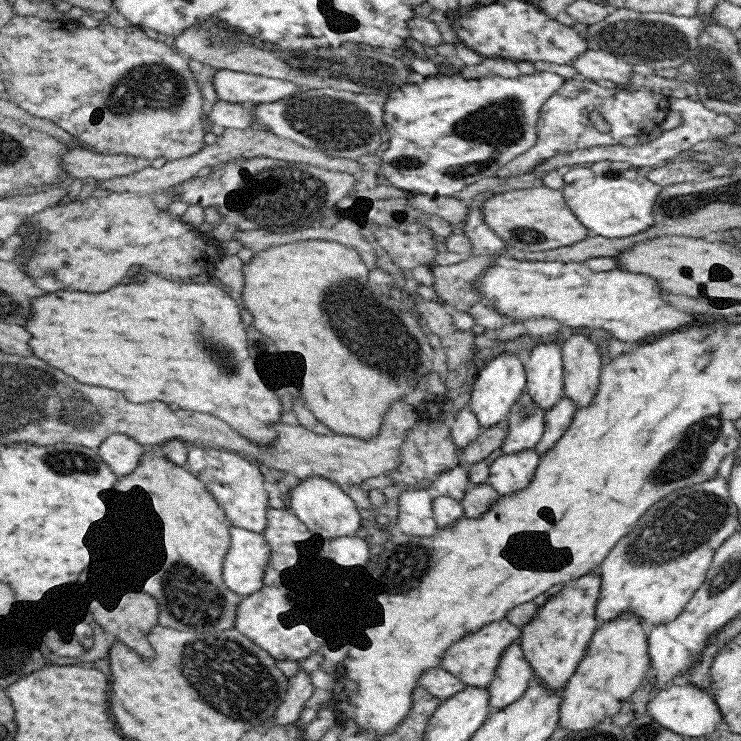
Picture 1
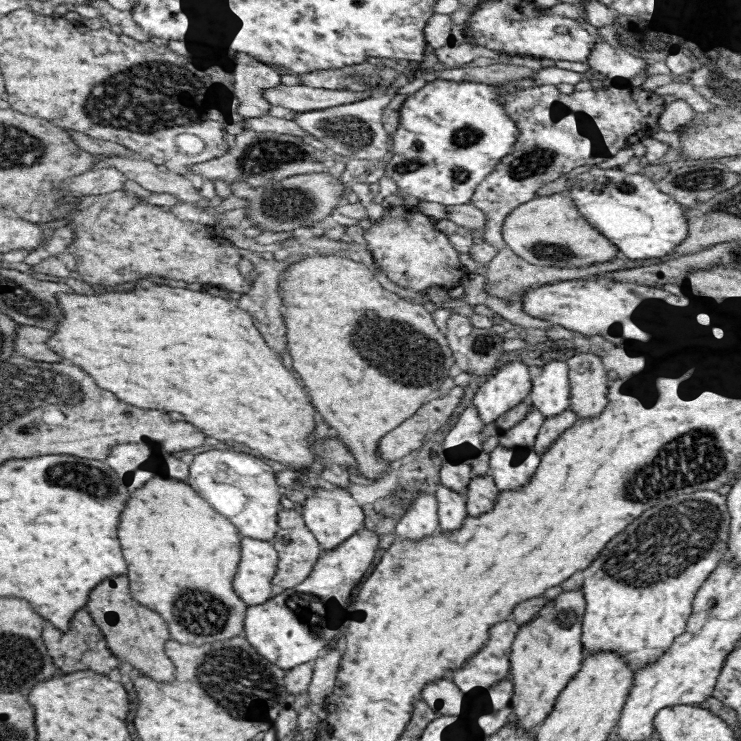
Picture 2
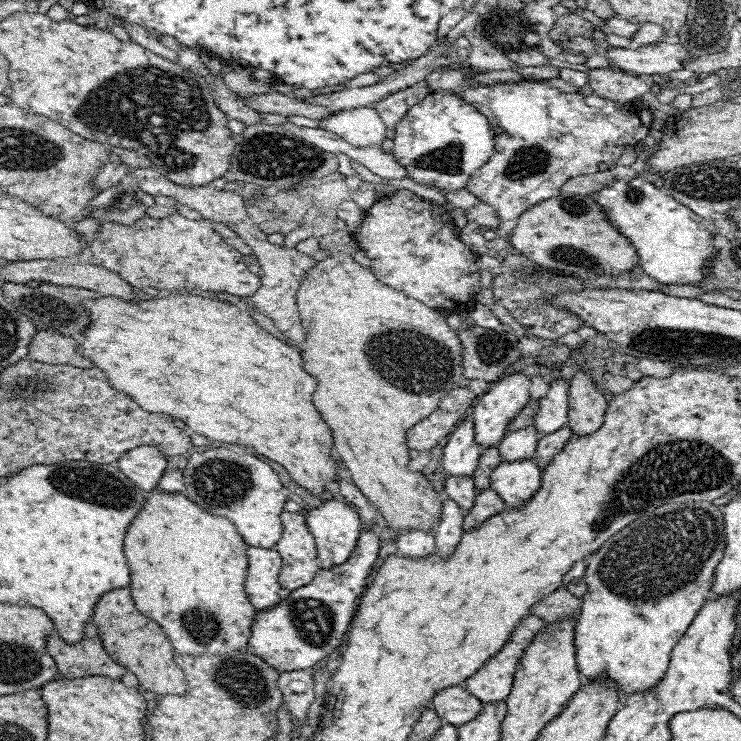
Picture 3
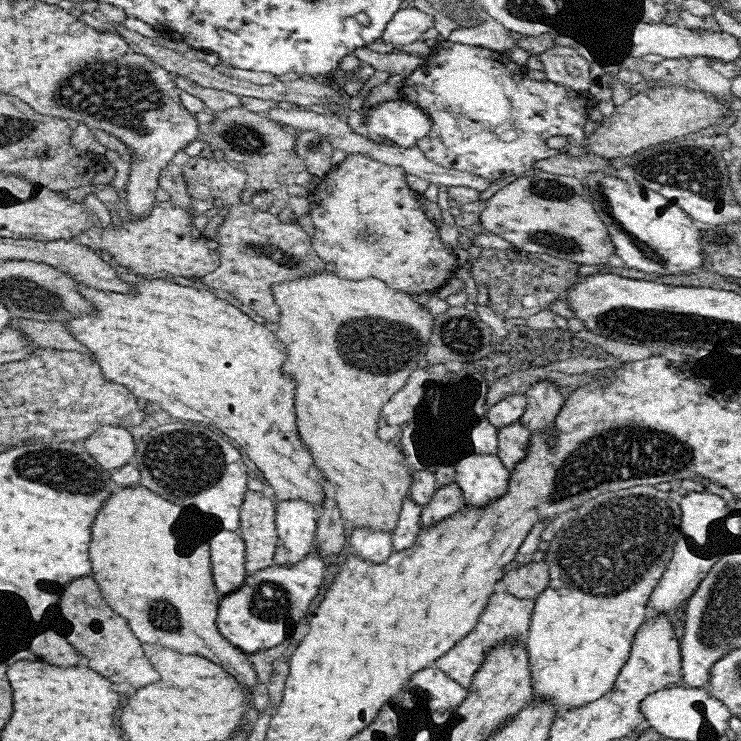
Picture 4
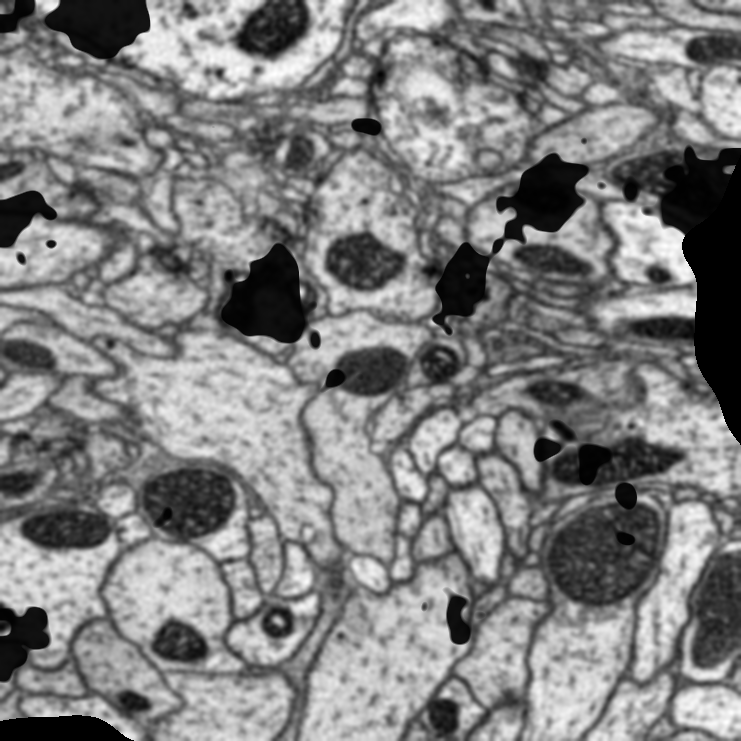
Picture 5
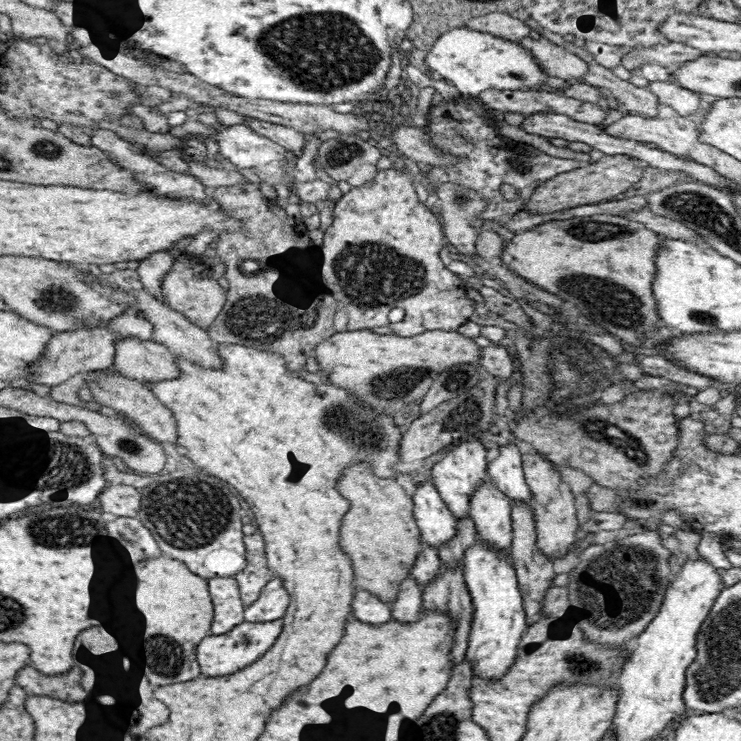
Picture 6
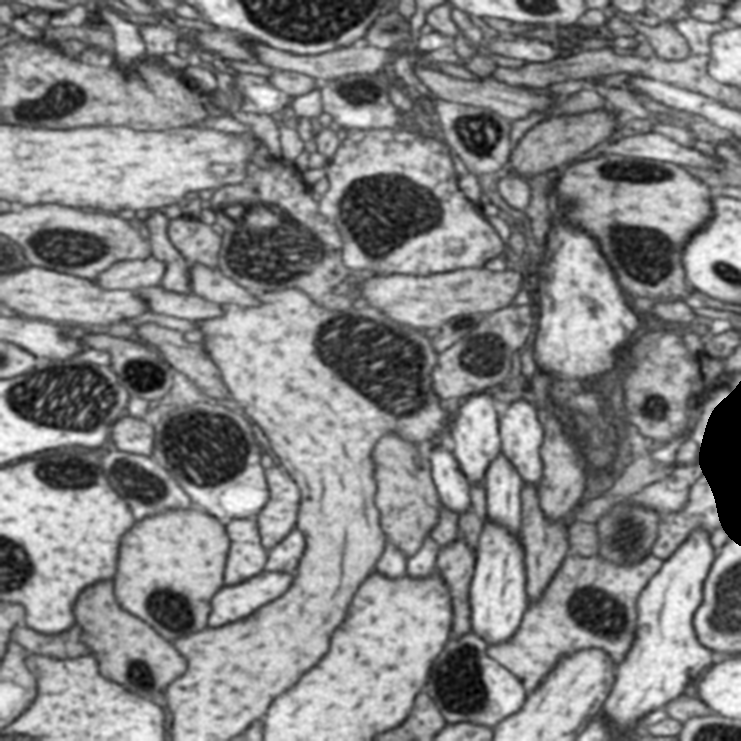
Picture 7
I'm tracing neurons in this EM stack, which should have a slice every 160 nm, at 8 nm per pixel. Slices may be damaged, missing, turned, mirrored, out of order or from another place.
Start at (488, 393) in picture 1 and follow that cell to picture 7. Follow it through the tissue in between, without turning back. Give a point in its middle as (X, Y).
(476, 438)

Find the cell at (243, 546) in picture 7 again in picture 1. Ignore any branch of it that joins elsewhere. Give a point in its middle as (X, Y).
(243, 567)

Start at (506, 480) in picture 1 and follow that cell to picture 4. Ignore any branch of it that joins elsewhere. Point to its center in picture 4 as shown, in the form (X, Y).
(481, 479)

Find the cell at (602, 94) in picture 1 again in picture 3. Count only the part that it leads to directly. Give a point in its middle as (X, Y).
(542, 137)

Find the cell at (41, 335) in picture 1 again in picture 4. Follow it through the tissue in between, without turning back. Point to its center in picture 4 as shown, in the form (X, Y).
(201, 360)

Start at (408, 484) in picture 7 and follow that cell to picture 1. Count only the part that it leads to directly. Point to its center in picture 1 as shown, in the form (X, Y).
(314, 298)

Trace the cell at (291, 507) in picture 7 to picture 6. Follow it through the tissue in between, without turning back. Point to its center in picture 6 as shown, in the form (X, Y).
(251, 578)

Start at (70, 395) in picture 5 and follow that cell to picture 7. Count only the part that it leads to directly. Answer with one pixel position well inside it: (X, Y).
(189, 359)

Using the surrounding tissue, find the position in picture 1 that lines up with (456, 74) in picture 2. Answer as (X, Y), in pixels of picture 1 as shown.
(457, 76)

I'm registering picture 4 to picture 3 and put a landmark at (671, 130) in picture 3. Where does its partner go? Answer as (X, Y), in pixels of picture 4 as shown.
(630, 109)

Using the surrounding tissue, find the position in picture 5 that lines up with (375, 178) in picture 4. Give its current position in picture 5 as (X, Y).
(356, 195)

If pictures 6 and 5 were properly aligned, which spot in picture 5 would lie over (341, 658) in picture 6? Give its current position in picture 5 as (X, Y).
(370, 642)

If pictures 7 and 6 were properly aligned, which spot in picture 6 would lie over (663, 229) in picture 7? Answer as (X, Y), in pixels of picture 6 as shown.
(658, 287)

